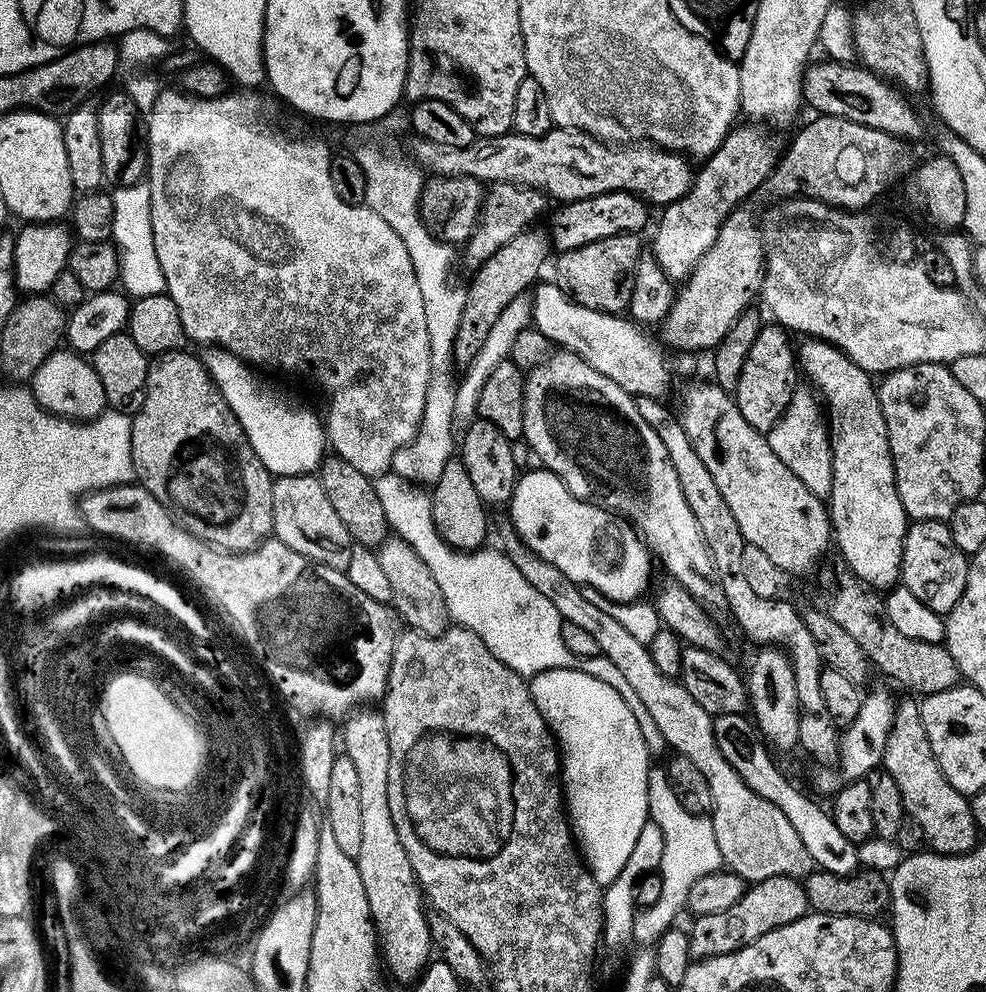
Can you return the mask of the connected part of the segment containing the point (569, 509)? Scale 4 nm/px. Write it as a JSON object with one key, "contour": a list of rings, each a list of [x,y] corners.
{"contour":[[[539,470],[528,472],[519,477],[516,487],[512,490],[510,509],[512,508],[512,524],[517,536],[523,541],[525,547],[535,552],[547,564],[554,565],[566,578],[575,584],[593,588],[601,592],[608,602],[631,604],[639,601],[645,595],[646,585],[653,575],[653,557],[650,555],[643,540],[636,535],[636,529],[623,519],[617,518],[613,513],[607,512],[597,504],[589,504],[568,493],[566,485],[552,472]]]}

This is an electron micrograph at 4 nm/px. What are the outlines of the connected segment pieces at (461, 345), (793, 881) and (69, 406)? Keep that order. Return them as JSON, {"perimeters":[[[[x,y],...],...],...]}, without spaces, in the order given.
{"perimeters":[[[[525,230],[520,232],[510,240],[505,246],[495,251],[490,258],[481,261],[479,268],[470,284],[465,289],[463,318],[460,322],[459,332],[455,338],[453,359],[462,366],[468,365],[477,354],[491,330],[496,318],[505,313],[506,307],[520,292],[527,290],[539,279],[538,274],[546,260],[546,250],[548,251],[547,239],[537,230]]],[[[775,876],[774,878],[755,881],[744,892],[742,898],[738,898],[738,902],[734,902],[734,906],[730,906],[730,910],[722,910],[718,914],[697,916],[691,921],[693,923],[692,928],[690,927],[688,932],[690,954],[693,961],[697,961],[708,960],[711,956],[721,956],[727,952],[736,952],[739,948],[745,948],[754,942],[758,942],[758,938],[762,938],[762,934],[770,934],[770,930],[778,930],[782,926],[790,926],[790,922],[807,916],[809,911],[806,890],[803,883],[797,877]]],[[[71,350],[52,351],[38,366],[30,379],[31,395],[45,412],[63,416],[66,420],[87,422],[97,419],[105,411],[106,401],[102,382],[83,355]]]]}

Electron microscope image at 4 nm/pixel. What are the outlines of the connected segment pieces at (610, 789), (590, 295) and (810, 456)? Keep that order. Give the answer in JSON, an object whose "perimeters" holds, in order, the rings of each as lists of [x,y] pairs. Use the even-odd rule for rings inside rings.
{"perimeters":[[[[579,666],[575,668],[555,668],[554,670],[539,672],[537,676],[531,677],[528,684],[528,692],[534,698],[542,718],[552,729],[552,735],[556,738],[558,751],[562,757],[562,796],[566,801],[566,815],[570,821],[578,851],[597,884],[601,886],[610,885],[618,878],[618,874],[622,874],[630,854],[634,854],[634,842],[638,842],[638,834],[642,834],[642,826],[649,823],[650,820],[648,814],[648,773],[650,771],[650,763],[648,764],[648,744],[644,741],[644,732],[640,729],[640,720],[632,713],[631,706],[624,701],[625,697],[621,692],[614,690],[614,686],[610,686],[590,674],[586,674]]],[[[626,232],[614,237],[561,251],[556,257],[555,283],[560,285],[573,300],[596,311],[623,313],[630,302],[630,294],[636,277],[636,266],[640,263],[639,235]]],[[[796,390],[789,395],[788,402],[784,405],[776,424],[766,435],[770,450],[774,450],[774,454],[778,454],[782,462],[786,462],[789,470],[815,496],[828,498],[832,495],[832,446],[821,405],[817,397],[811,391],[808,392]]]]}

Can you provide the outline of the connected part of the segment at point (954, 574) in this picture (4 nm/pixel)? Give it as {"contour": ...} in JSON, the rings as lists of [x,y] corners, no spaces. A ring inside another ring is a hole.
{"contour":[[[918,520],[908,525],[899,583],[906,590],[910,590],[910,594],[914,594],[918,602],[930,606],[930,610],[947,614],[956,605],[958,598],[962,598],[969,563],[969,557],[962,550],[958,550],[958,546],[954,546],[954,538],[945,521]]]}

